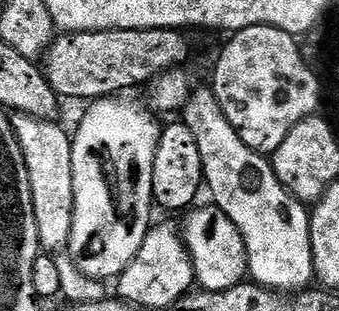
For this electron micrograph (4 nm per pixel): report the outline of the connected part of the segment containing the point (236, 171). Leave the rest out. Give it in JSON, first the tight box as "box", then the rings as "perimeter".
{"box":[181,88,315,295],"perimeter":[[[213,88],[198,89],[194,94],[192,93],[185,98],[187,99],[186,110],[183,111],[181,120],[192,131],[196,139],[196,147],[200,147],[204,185],[208,193],[210,189],[215,203],[218,204],[217,212],[228,218],[244,239],[246,263],[253,284],[283,295],[305,290],[315,280],[314,242],[312,232],[310,233],[312,217],[307,206],[283,187],[273,164],[263,154],[257,153],[255,149],[249,149],[242,142],[236,127],[232,127],[232,123],[224,115],[222,102],[218,100],[217,92]]]}

